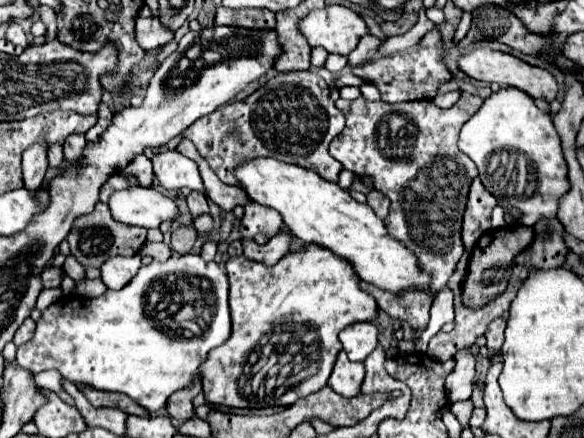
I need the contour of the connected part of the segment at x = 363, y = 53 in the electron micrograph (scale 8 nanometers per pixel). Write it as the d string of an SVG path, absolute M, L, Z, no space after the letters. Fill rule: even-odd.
M367 33L365 37L361 37L357 49L349 53L349 65L355 67L355 65L363 65L363 63L371 61L371 59L373 59L373 53L379 49L381 43L383 43L383 39L375 37L375 35L371 35L371 33Z

